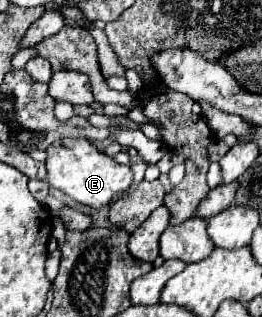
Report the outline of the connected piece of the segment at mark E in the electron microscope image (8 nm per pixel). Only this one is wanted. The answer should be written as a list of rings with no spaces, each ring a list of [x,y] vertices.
[[[59,139],[47,147],[47,181],[51,187],[67,193],[77,203],[101,209],[113,201],[117,195],[125,195],[133,183],[133,173],[127,165],[115,163],[103,151],[99,151],[87,139]]]

